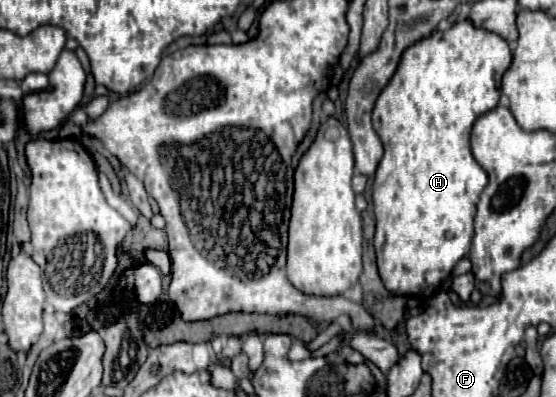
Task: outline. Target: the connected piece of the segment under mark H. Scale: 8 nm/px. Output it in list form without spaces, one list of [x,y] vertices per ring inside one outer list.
[[[464,20],[446,32],[434,32],[410,46],[402,54],[396,74],[378,96],[372,122],[384,144],[384,156],[378,162],[372,184],[376,216],[374,250],[378,274],[390,294],[412,296],[418,300],[436,296],[458,260],[468,254],[474,236],[476,204],[480,192],[488,184],[486,172],[472,158],[470,130],[480,114],[498,104],[500,80],[510,62],[512,52],[500,36]]]

